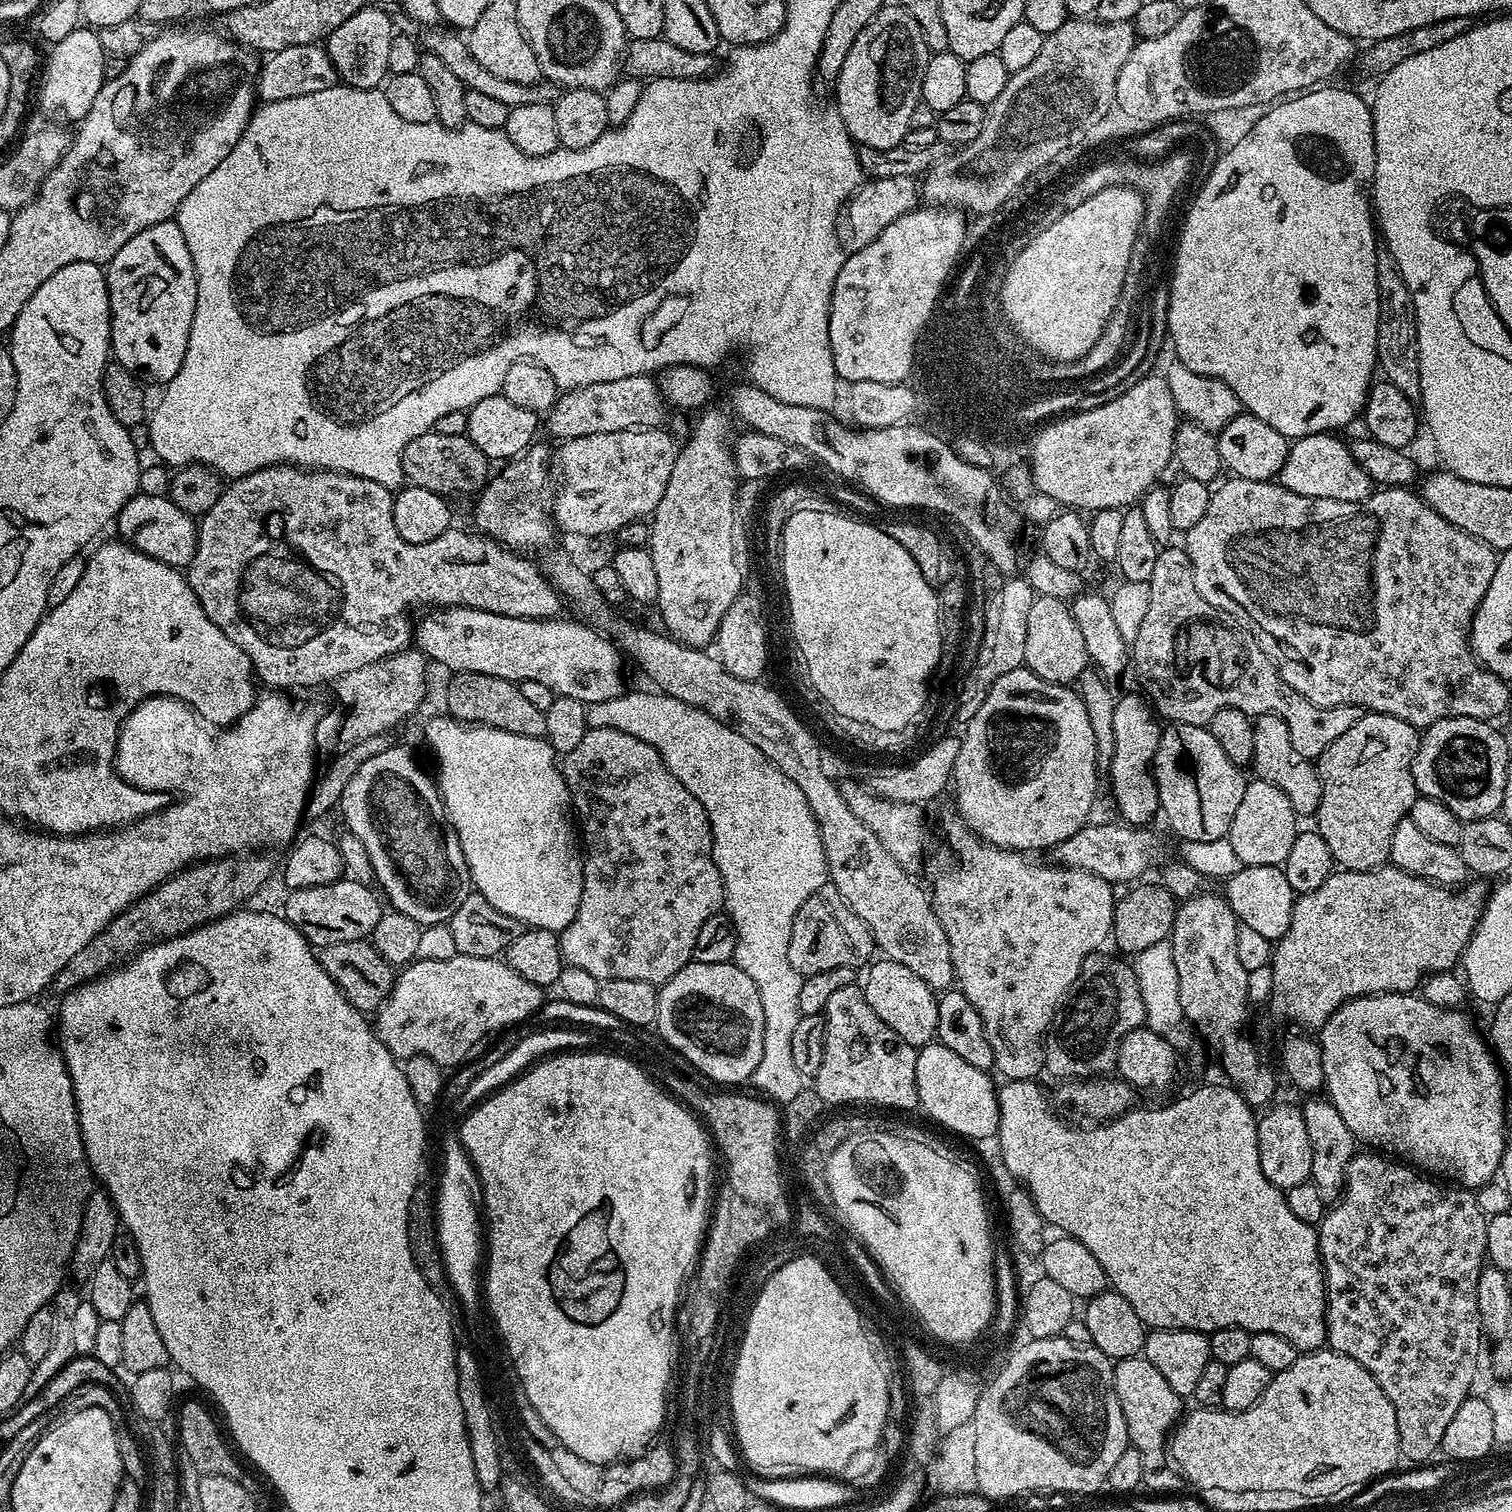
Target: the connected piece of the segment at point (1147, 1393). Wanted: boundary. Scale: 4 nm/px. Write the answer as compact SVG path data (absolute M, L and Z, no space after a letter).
M1141 1355L1131 1356L1125 1360L1117 1360L1113 1363L1112 1373L1114 1374L1114 1390L1118 1394L1118 1406L1122 1406L1122 1418L1126 1422L1128 1431L1128 1443L1131 1447L1137 1448L1142 1454L1144 1463L1144 1484L1157 1484L1165 1488L1165 1493L1172 1494L1179 1484L1182 1484L1181 1477L1175 1467L1160 1468L1166 1464L1166 1449L1173 1428L1176 1427L1181 1415L1182 1398L1170 1390L1166 1378L1158 1374L1155 1366L1150 1366L1148 1359Z

